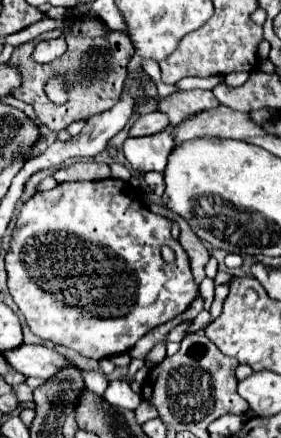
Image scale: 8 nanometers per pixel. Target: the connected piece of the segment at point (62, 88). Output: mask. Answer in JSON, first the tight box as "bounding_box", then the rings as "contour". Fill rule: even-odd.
{"bounding_box":[44,73,68,105],"contour":[[[56,73],[52,79],[48,79],[44,89],[46,89],[46,95],[52,103],[62,105],[62,103],[68,101],[68,87],[66,87],[66,81],[64,81],[62,73]]]}

